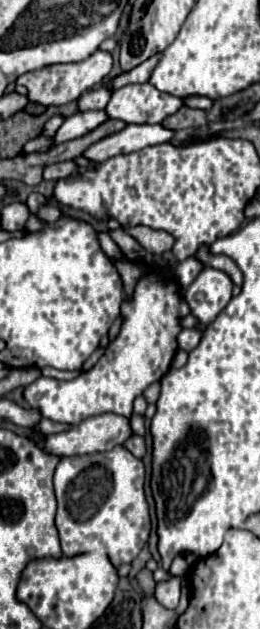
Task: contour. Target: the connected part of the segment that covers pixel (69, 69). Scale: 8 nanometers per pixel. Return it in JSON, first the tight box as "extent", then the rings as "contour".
{"extent":[16,49,113,107],"contour":[[[99,49],[89,59],[83,59],[77,63],[57,63],[57,65],[47,65],[47,67],[37,69],[37,71],[29,71],[29,73],[21,75],[16,84],[25,85],[29,89],[29,93],[27,93],[29,101],[41,103],[45,107],[47,105],[65,105],[65,103],[77,101],[81,93],[97,87],[109,75],[111,67],[113,67],[111,53]]]}

